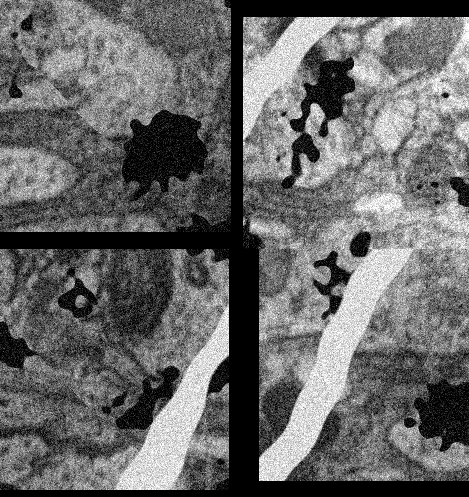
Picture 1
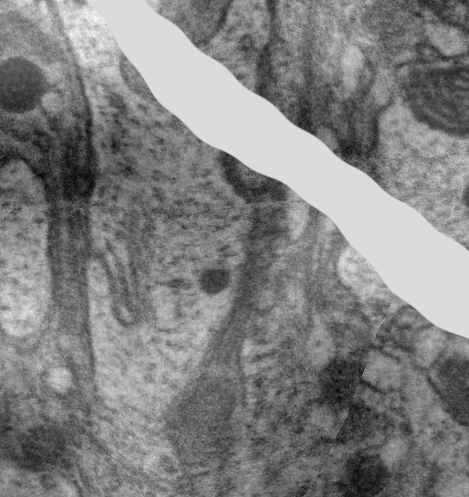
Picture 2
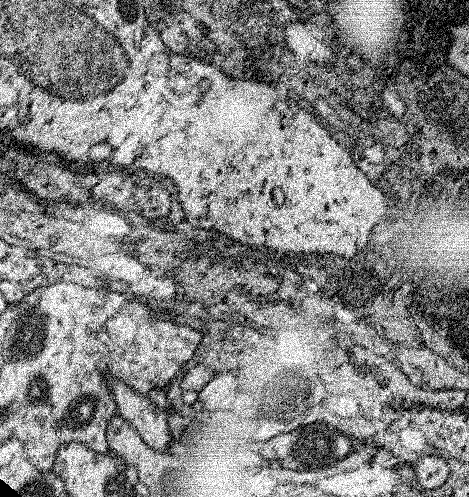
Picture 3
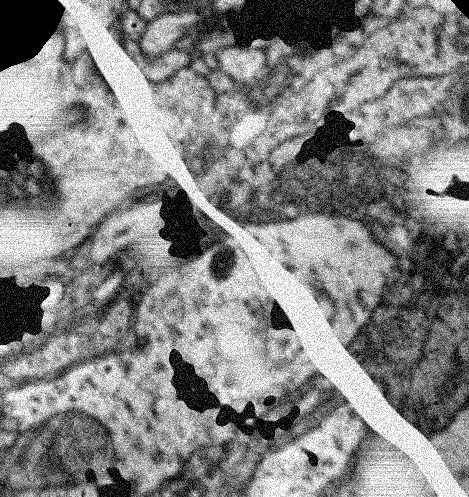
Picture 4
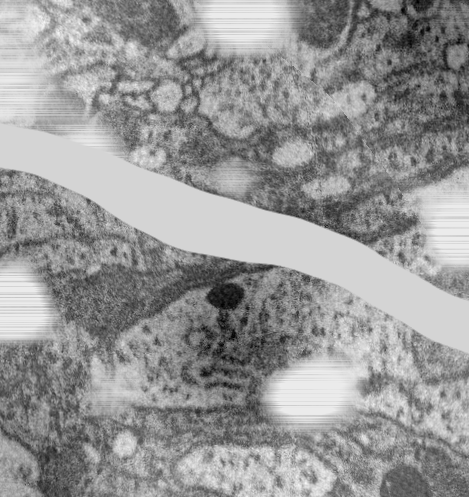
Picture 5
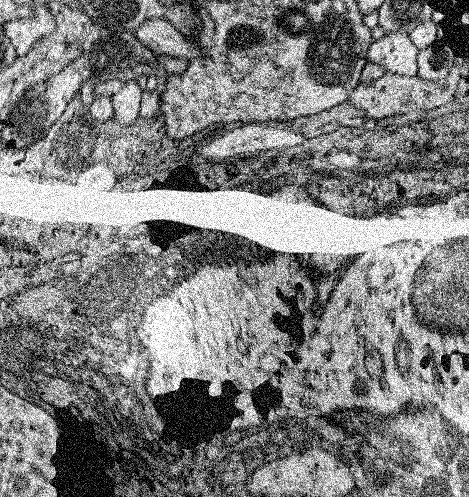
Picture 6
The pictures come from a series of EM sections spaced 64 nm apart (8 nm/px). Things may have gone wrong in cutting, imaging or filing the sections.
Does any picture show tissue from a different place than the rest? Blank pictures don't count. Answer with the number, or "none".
none

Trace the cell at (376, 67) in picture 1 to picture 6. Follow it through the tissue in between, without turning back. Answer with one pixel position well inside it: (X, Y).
(158, 37)

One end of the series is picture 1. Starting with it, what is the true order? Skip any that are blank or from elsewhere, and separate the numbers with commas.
1, 2, 5, 4, 6, 3

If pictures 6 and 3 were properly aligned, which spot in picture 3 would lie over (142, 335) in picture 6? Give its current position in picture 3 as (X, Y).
(370, 252)

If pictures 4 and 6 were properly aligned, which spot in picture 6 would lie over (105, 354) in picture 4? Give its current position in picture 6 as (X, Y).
(365, 211)

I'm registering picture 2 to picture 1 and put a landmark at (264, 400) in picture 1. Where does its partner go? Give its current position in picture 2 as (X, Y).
(20, 60)

